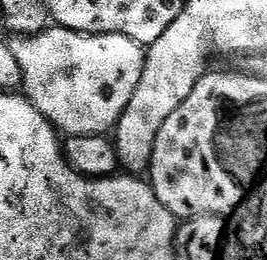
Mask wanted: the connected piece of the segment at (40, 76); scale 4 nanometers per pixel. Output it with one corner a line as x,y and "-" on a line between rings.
62,30
27,48
30,49
23,51
20,57
30,87
29,107
47,129
55,128
62,138
105,137
128,98
132,98
150,57
150,48
143,41
103,32
83,34

